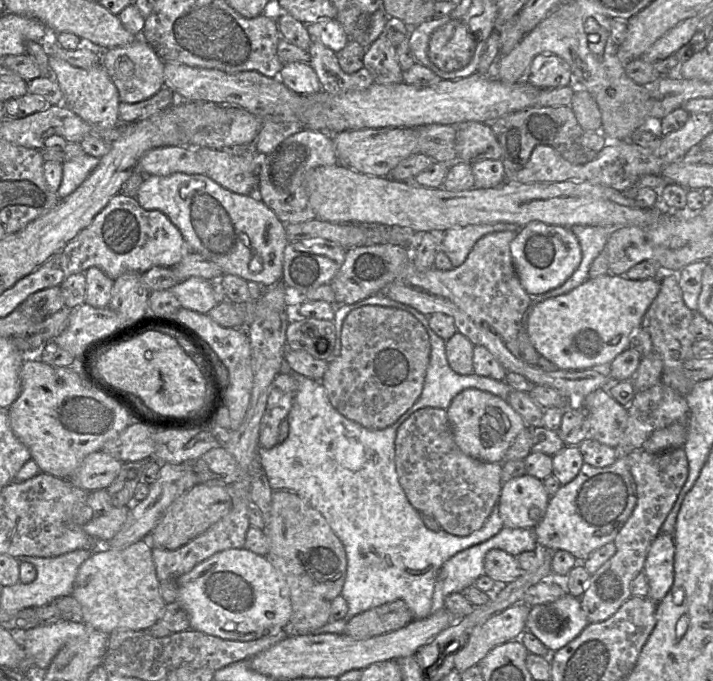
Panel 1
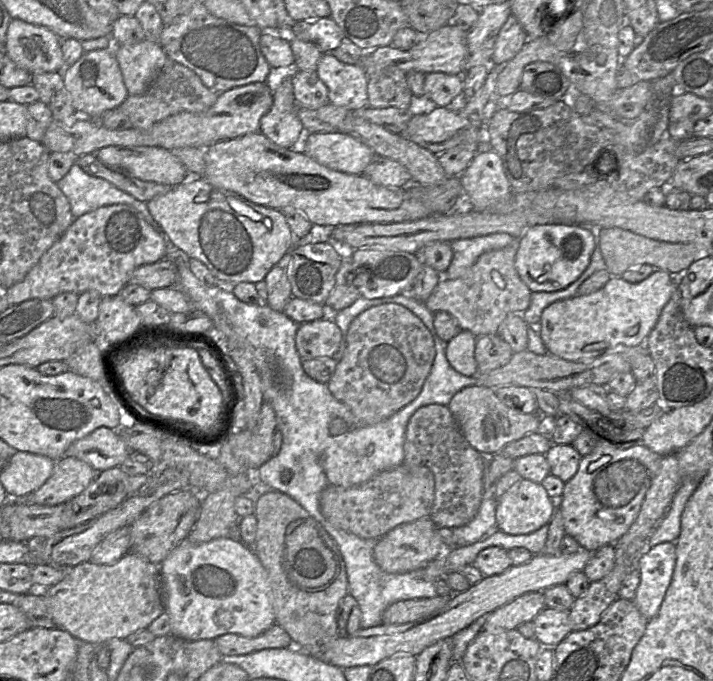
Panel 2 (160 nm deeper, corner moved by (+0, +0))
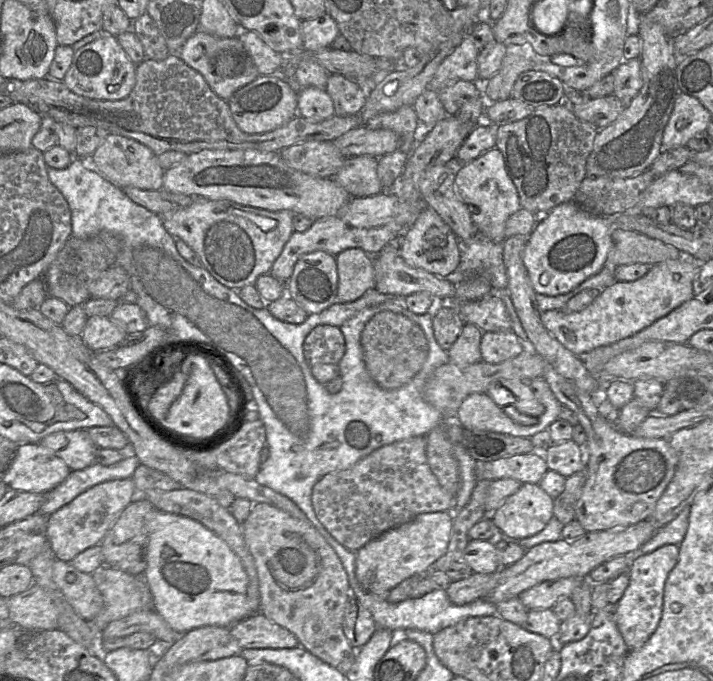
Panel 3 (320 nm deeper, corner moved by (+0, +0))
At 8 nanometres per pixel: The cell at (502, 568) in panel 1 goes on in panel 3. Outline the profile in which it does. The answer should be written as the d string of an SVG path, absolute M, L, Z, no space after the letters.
M469 539L463 561L476 574L490 574L502 568L494 541Z

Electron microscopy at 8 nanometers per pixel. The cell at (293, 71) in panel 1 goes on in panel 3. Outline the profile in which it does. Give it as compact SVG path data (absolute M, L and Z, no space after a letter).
M317 87L299 89L297 115L310 121L322 121L334 114L333 101L325 89Z

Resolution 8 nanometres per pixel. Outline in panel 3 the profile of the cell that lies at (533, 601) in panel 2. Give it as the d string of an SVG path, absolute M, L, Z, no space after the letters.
M568 577L552 581L544 581L524 591L518 596L518 598L528 610L553 609L558 600L563 597L571 596L573 590L581 583L582 579L585 578Z

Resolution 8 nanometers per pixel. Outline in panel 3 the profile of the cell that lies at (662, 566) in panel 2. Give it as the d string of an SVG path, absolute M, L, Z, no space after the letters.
M667 544L632 561L628 569L629 584L618 603L611 607L628 652L640 648L656 630L662 614L665 581L678 557L679 546Z

